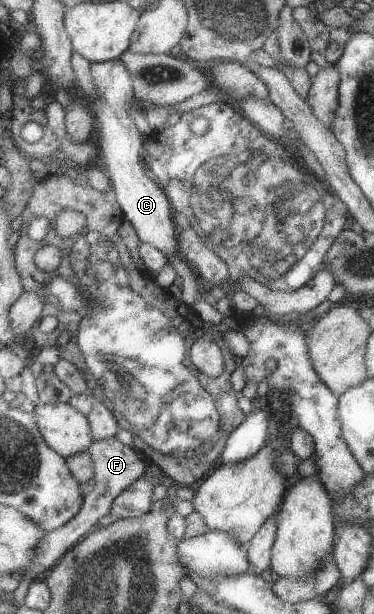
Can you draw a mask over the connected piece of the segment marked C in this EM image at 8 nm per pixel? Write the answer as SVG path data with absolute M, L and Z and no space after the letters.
M123 59L91 65L92 77L100 91L100 100L95 102L95 115L99 121L99 145L103 157L103 170L111 179L118 193L126 219L136 228L137 240L155 245L171 257L181 256L180 226L177 225L176 211L165 189L147 175L145 143L139 125L131 117L131 109L139 109L135 77Z

